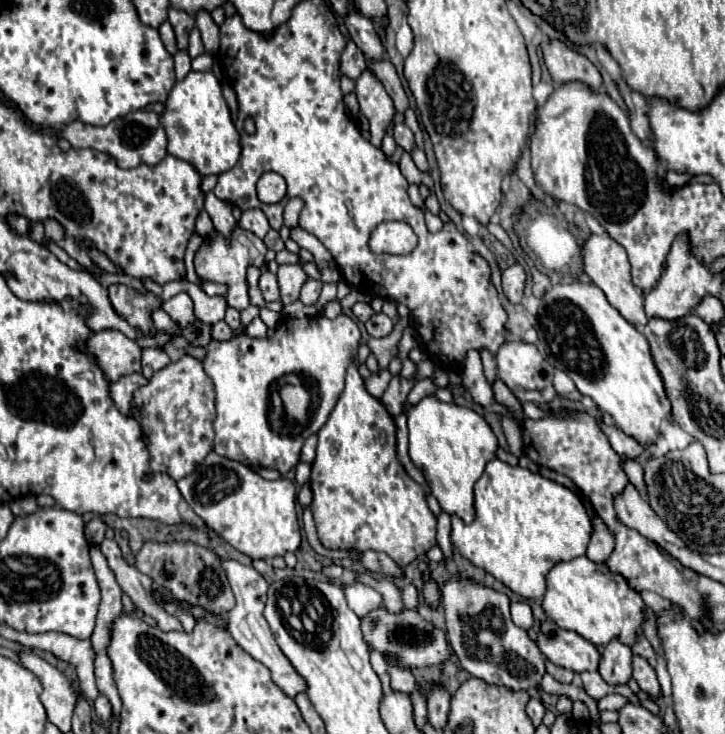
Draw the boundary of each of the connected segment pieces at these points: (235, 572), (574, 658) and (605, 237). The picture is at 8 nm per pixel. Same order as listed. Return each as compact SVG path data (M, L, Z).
M223 560L223 568L227 572L227 578L229 578L229 584L233 588L233 594L237 598L237 604L235 608L227 614L227 632L231 634L231 638L247 652L251 654L257 662L265 664L271 672L271 678L273 682L287 694L287 696L295 696L297 692L305 692L307 684L305 680L295 672L295 668L291 666L291 662L283 656L283 652L279 650L271 630L269 630L269 624L267 620L263 618L263 606L265 606L265 600L267 600L267 582L265 578L251 566L243 566L235 560Z
M545 620L541 624L537 646L553 664L573 672L593 672L601 660L595 644L575 634L573 630L559 628L553 620Z
M603 232L601 236L591 234L583 242L581 248L583 248L583 270L603 290L609 304L615 306L621 312L621 316L625 320L629 320L631 324L647 324L647 316L645 316L645 310L643 310L643 296L631 282L629 260L627 260L625 248L621 244L617 244L607 232Z

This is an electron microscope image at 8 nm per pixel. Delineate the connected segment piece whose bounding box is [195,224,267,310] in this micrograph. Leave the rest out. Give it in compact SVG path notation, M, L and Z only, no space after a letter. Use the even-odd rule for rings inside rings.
M239 224L233 228L231 238L227 240L221 232L211 230L209 234L203 236L203 244L199 246L195 254L195 270L201 280L211 280L227 286L227 300L235 300L237 310L245 310L249 306L249 294L247 294L247 268L265 266L265 244L261 238L257 238L253 232L243 230Z

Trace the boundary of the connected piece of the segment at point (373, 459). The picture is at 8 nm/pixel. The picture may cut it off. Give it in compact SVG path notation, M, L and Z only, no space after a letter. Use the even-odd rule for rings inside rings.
M355 362L347 368L345 390L319 430L311 490L317 536L329 550L361 548L385 552L399 566L407 566L435 546L437 520L427 506L423 488L409 478L397 460L393 418L367 392Z

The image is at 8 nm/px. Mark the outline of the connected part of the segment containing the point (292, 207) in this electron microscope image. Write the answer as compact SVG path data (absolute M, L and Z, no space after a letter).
M289 198L287 206L285 206L285 226L287 228L295 228L297 226L301 208L303 208L303 200L301 198Z

